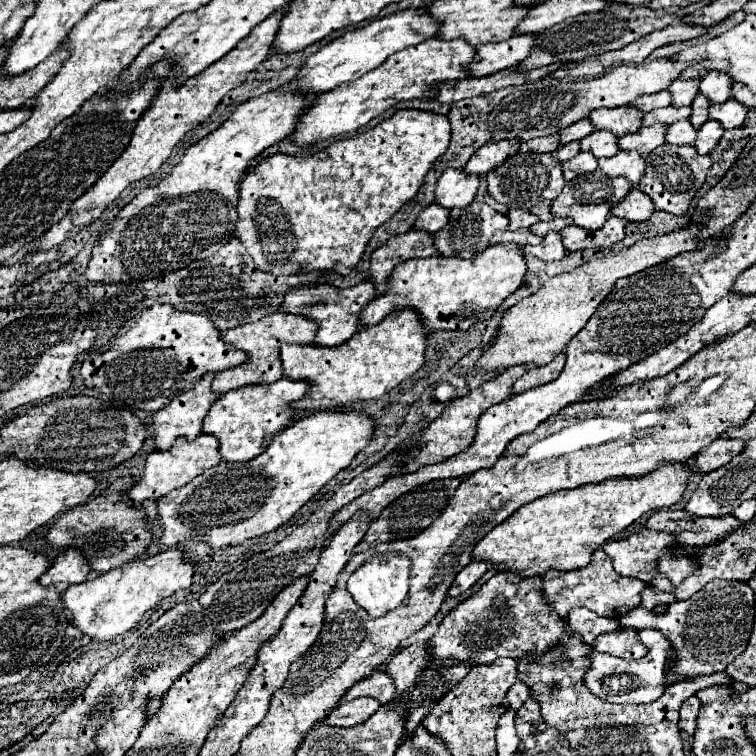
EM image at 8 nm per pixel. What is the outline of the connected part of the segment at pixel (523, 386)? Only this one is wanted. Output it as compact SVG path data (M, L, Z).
M562 351L562 353L556 355L554 361L550 361L548 365L544 365L544 367L534 367L534 369L530 369L526 375L522 375L522 377L514 383L514 391L516 391L516 393L524 393L526 389L532 389L532 387L550 383L552 379L556 379L556 377L562 373L564 363L566 363L566 353Z

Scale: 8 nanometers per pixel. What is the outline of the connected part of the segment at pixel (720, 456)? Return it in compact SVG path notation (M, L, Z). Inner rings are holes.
M716 439L696 455L696 465L702 473L710 473L718 467L724 467L728 461L732 461L732 457L742 453L744 445L744 441L736 439Z

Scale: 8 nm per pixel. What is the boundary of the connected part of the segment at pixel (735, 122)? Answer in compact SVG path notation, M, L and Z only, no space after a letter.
M734 99L710 107L710 119L720 121L724 125L724 129L740 127L746 121L746 115L748 115L748 107L744 107L742 103L734 101Z

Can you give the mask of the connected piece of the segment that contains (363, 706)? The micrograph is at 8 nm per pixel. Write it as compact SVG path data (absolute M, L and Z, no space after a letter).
M360 697L348 703L338 705L326 719L326 725L332 727L352 727L358 723L364 723L370 715L374 715L380 709L380 703L372 697Z

